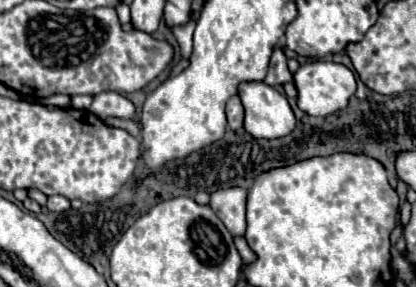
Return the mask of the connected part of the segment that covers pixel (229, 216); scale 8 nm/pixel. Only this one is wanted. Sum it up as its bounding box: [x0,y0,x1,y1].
[210,188,246,236]

